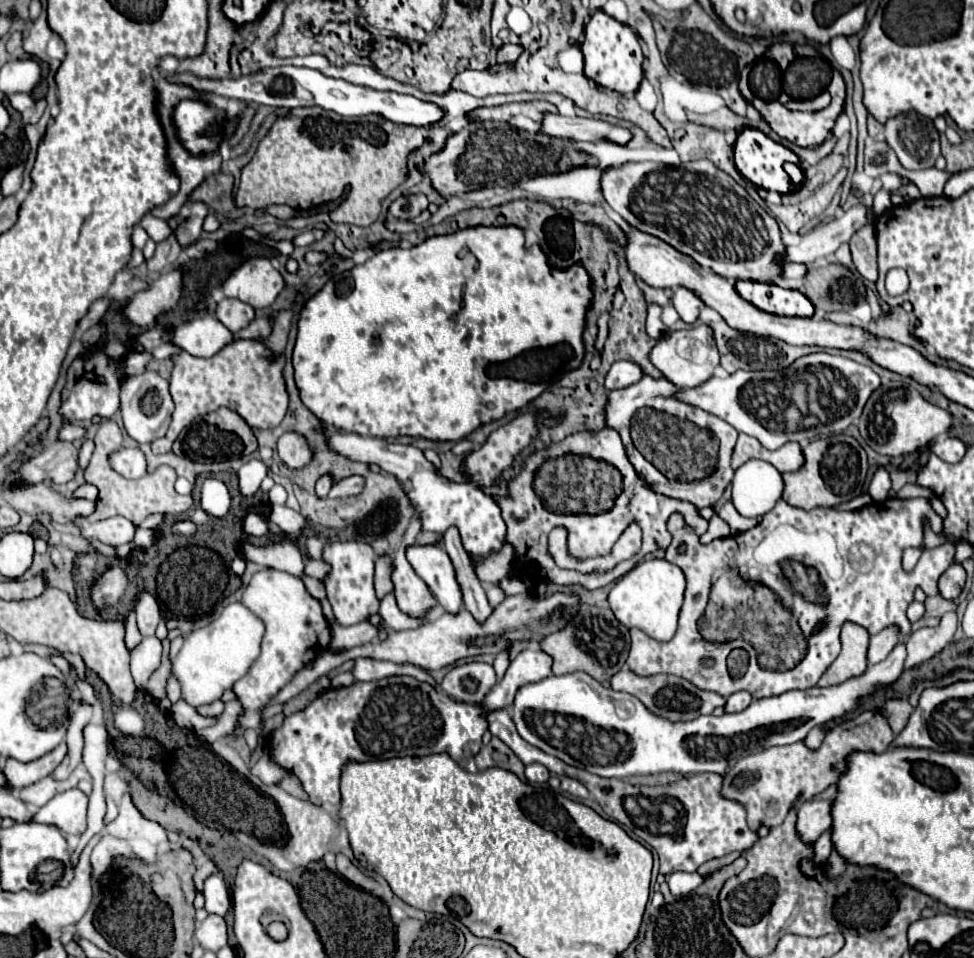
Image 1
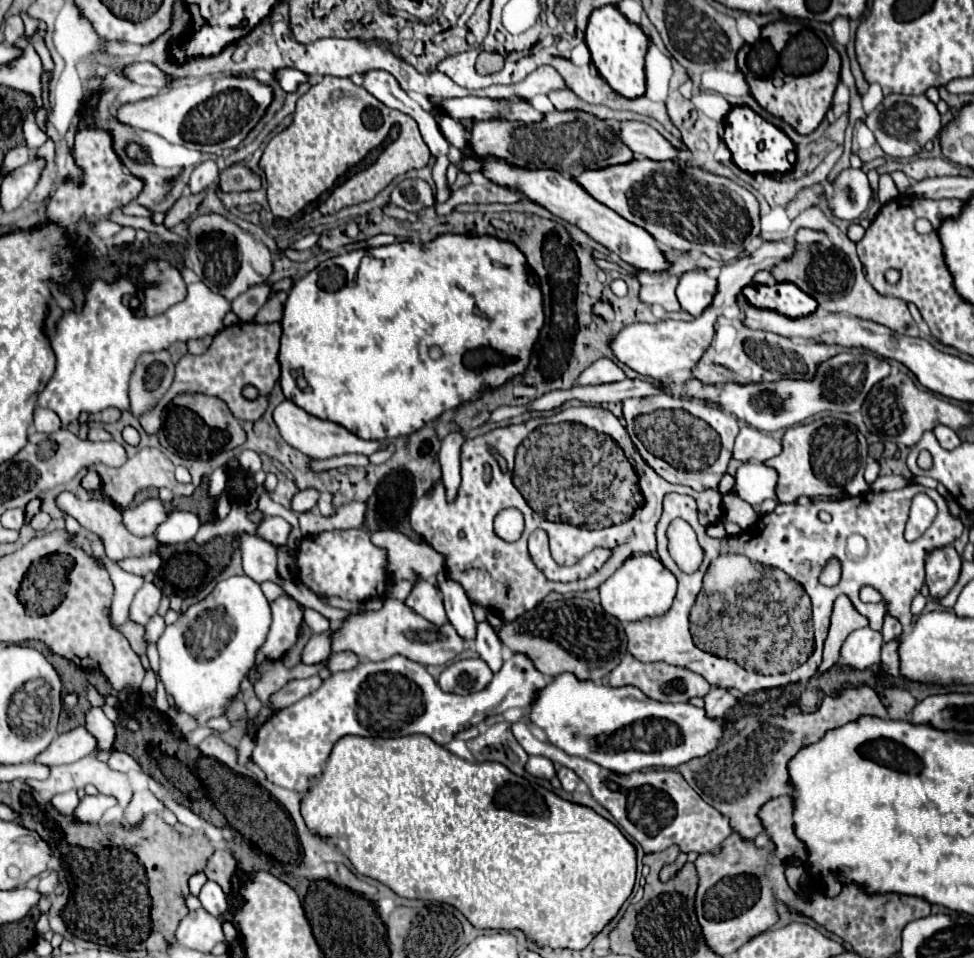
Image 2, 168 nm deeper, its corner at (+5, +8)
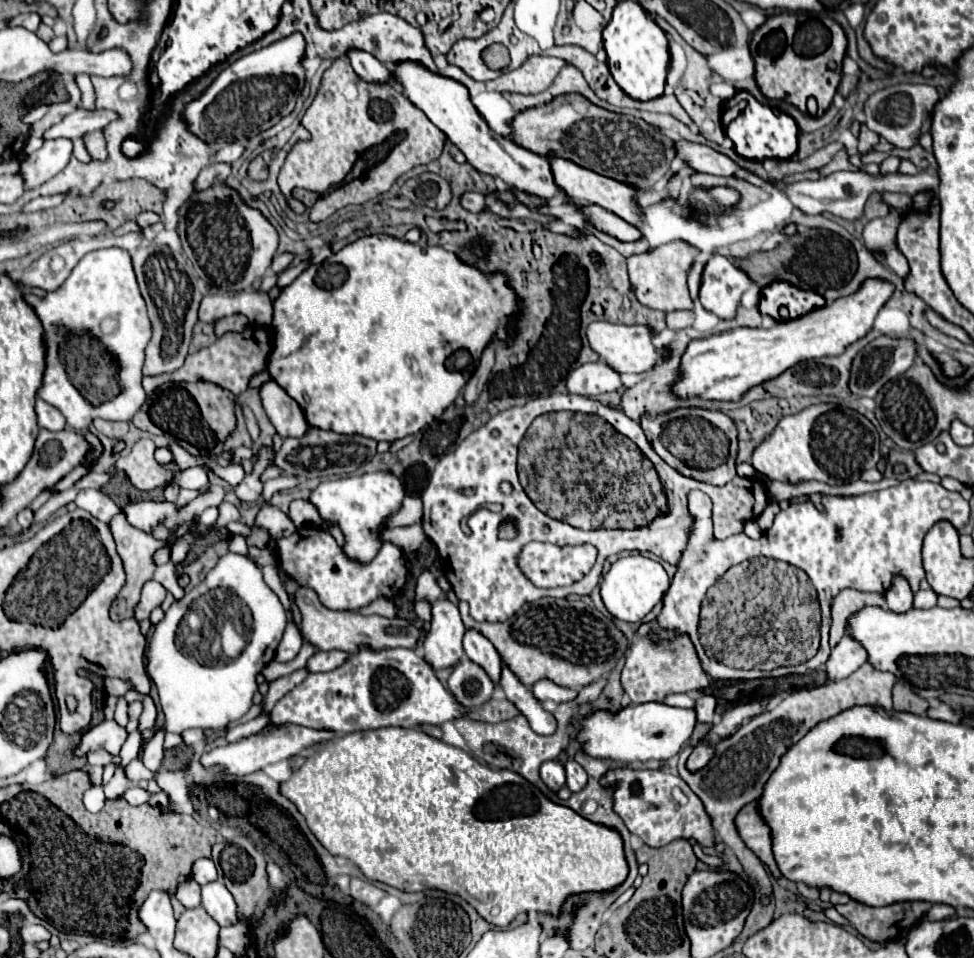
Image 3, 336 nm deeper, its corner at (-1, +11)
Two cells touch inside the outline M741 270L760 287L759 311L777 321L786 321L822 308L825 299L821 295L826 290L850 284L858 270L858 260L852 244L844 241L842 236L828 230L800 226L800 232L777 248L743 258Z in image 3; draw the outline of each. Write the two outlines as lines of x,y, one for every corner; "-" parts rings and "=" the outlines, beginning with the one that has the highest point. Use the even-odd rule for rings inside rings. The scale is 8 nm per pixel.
800,226
800,232
777,248
743,258
741,270
760,288
769,286
772,282
785,281
799,289
822,295
826,290
850,284
858,270
858,260
852,244
848,240
844,241
842,236
828,230
=
785,281
761,287
759,296
759,311
777,321
795,320
825,305
821,294
799,289

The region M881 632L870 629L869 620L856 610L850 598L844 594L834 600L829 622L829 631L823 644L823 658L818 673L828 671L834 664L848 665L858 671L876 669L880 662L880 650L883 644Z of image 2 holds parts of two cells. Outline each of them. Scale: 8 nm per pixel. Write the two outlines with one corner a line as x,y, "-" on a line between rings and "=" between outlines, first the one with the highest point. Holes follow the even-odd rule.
844,594
834,600
829,631
823,644
823,658
818,673
828,671
840,660
840,648
852,631
869,626
869,620
856,610
850,598
=
870,626
852,631
842,643
838,663
858,671
876,669
883,642
881,632
870,629

